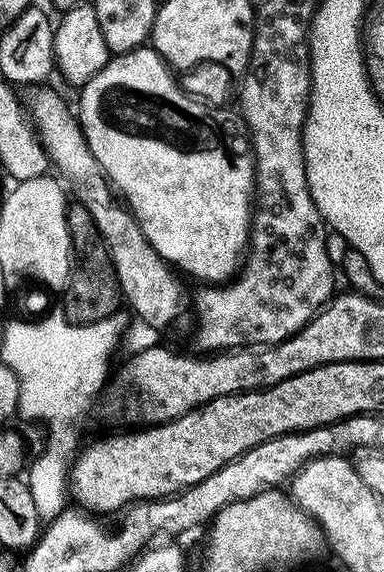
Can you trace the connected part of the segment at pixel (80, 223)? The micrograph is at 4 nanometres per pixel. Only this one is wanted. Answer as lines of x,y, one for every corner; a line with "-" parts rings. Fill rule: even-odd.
75,201
68,206
67,217
74,247
74,266
71,280
61,295
63,298
61,310
67,316
69,323
77,326
91,326
121,311
121,304
124,302
123,291
115,276
115,267
107,256
107,246
103,243
103,236
100,235
99,227
90,213

